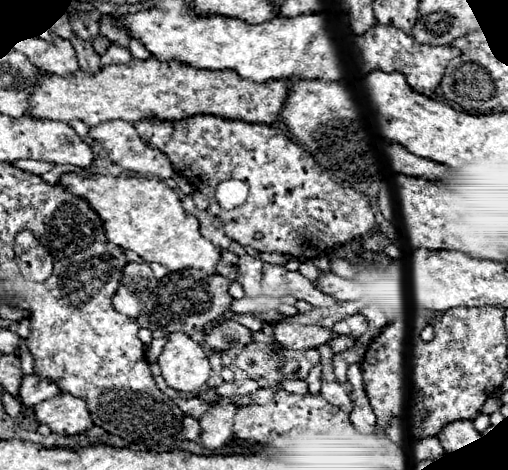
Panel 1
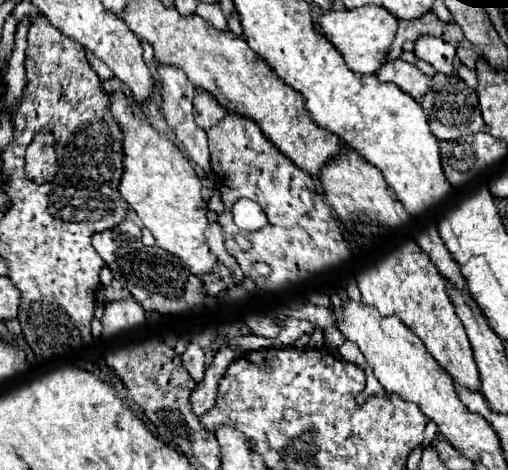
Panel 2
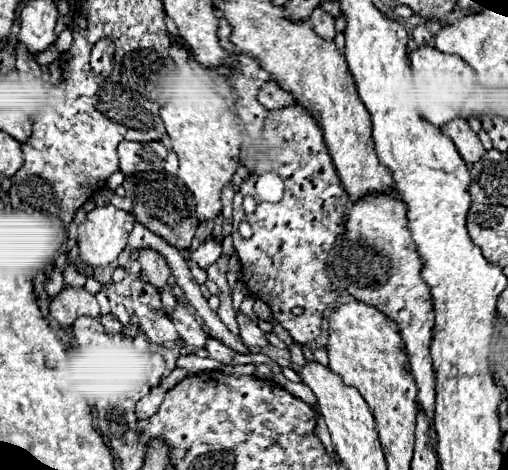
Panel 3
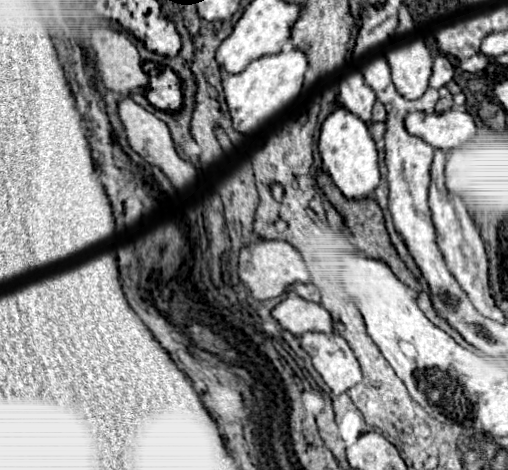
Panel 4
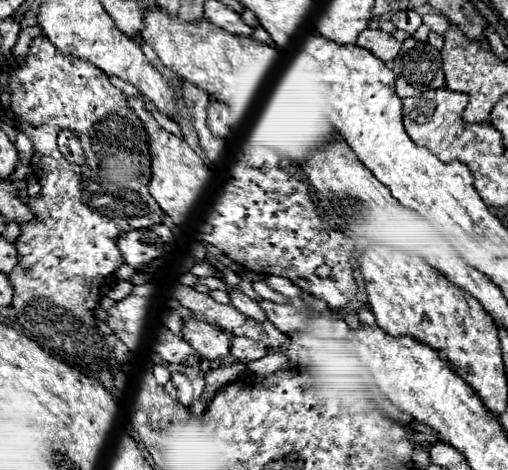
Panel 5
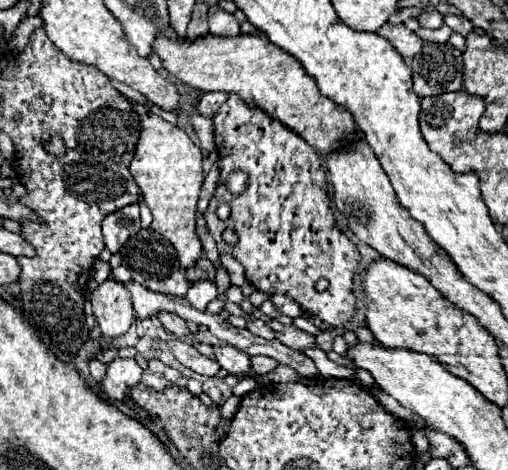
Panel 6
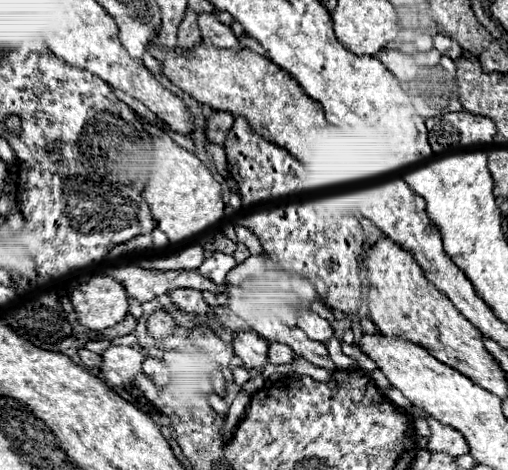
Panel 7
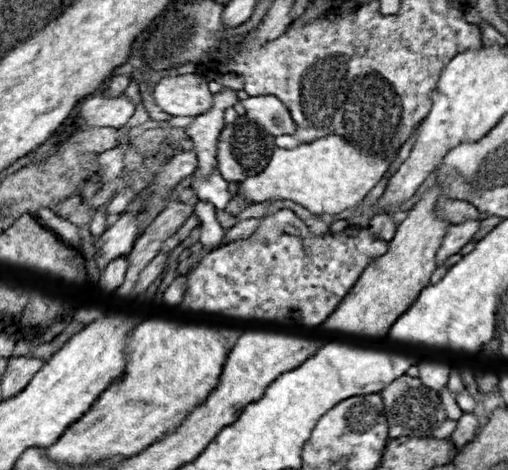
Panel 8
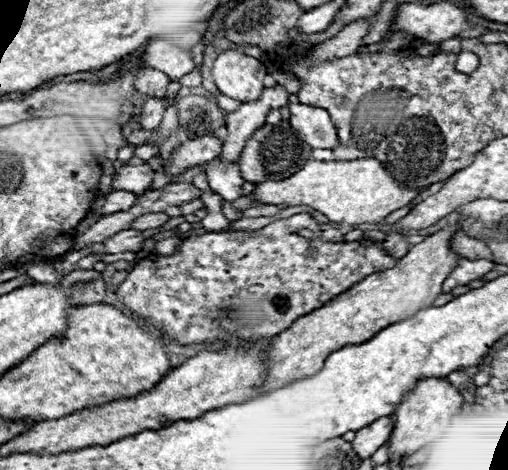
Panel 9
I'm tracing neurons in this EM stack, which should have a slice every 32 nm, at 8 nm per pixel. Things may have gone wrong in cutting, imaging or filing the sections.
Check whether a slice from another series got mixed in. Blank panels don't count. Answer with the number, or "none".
4

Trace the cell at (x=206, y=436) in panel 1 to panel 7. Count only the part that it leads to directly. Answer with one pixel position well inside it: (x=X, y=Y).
(x=122, y=361)

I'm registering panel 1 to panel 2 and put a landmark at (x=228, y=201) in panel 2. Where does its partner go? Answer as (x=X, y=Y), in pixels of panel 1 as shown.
(x=210, y=192)

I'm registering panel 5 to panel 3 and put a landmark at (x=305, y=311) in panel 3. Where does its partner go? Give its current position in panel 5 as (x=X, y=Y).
(x=329, y=269)

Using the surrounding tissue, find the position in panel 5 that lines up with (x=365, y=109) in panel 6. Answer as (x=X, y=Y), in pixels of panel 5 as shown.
(x=347, y=117)

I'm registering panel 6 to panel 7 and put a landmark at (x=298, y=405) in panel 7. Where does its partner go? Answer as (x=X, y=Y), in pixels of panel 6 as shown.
(x=286, y=409)

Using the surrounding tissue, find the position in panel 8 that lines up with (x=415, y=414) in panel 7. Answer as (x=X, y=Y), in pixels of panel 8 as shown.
(x=52, y=344)

